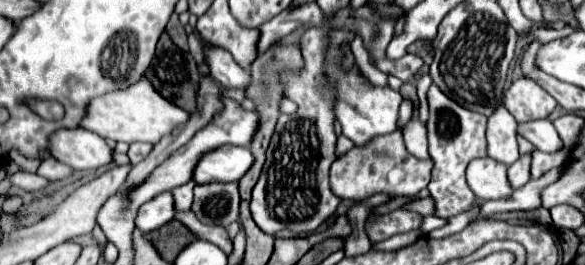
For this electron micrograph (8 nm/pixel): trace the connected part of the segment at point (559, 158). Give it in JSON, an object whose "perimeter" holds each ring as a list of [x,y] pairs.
{"perimeter":[[[535,151],[533,153],[533,163],[531,163],[531,175],[533,175],[533,179],[541,177],[545,171],[549,171],[553,167],[565,165],[567,159],[569,159],[567,151],[561,151],[561,153],[541,153],[541,151]]]}

